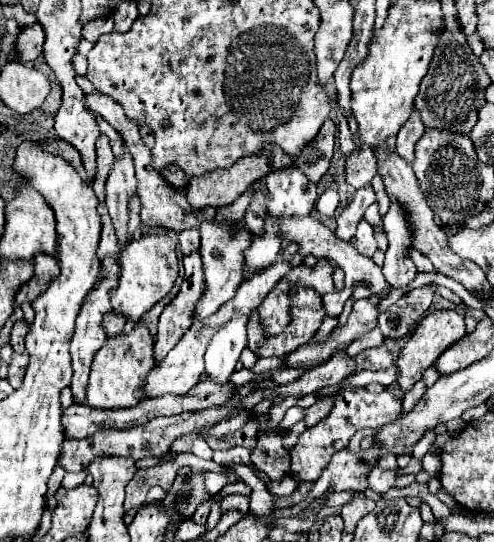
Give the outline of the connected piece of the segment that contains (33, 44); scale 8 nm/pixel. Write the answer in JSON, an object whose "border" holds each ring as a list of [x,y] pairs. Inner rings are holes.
{"border":[[[34,23],[30,27],[26,27],[18,41],[16,41],[16,49],[18,49],[18,57],[16,61],[24,61],[28,65],[32,65],[38,55],[42,53],[42,45],[44,45],[44,39],[42,39],[42,25]]]}

